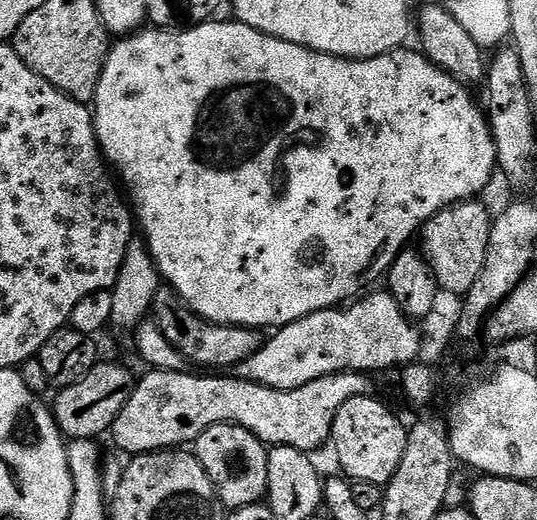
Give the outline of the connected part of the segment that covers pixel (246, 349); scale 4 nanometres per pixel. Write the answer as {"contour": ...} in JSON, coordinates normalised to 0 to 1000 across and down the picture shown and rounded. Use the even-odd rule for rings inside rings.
{"contour":[[[300,546],[294,567],[287,567],[281,608],[291,625],[309,644],[345,696],[374,702],[380,713],[432,713],[449,702],[466,683],[473,683],[486,667],[488,648],[475,633],[460,633],[449,625],[400,625],[384,617],[350,592],[320,556],[320,550]]]}

